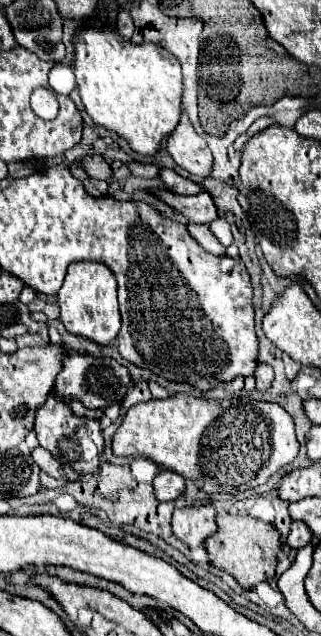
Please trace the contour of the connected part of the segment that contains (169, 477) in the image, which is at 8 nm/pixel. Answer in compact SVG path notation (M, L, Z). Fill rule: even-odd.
M161 470L153 480L153 488L155 488L157 500L169 502L169 500L175 500L175 498L183 496L185 480L173 470Z

